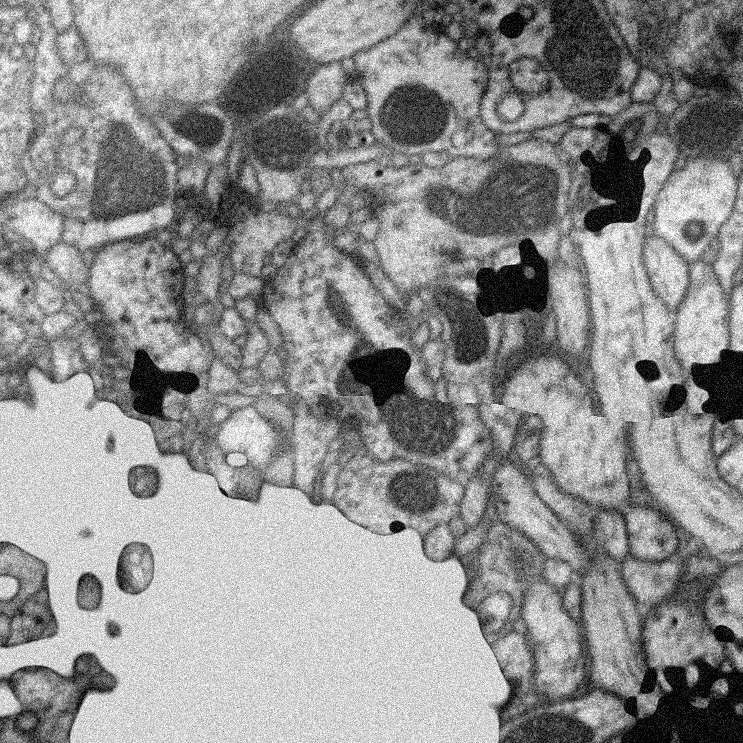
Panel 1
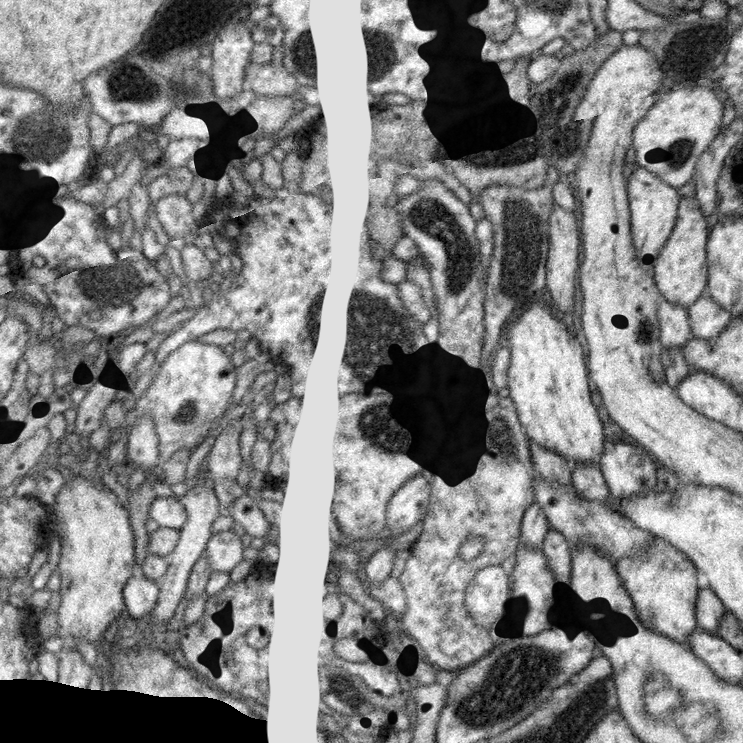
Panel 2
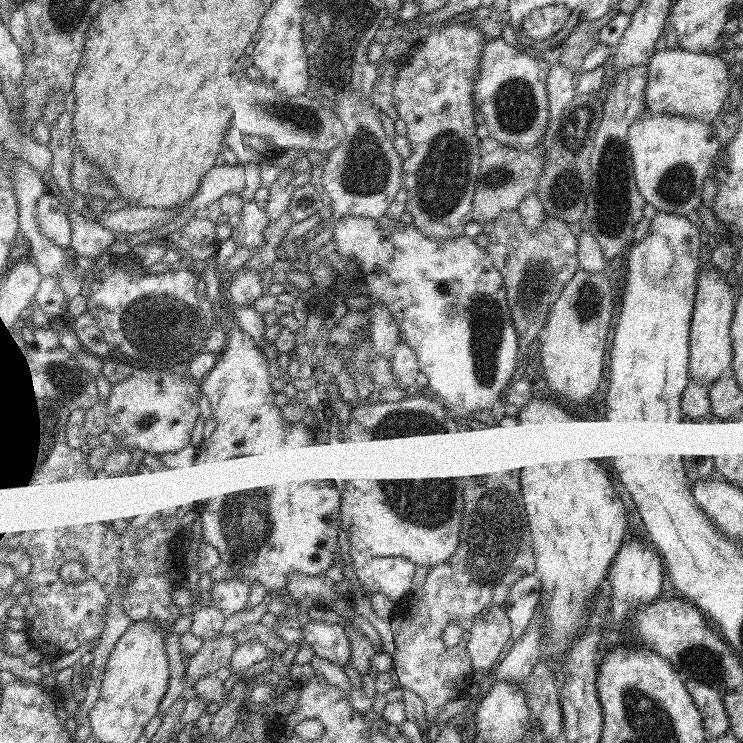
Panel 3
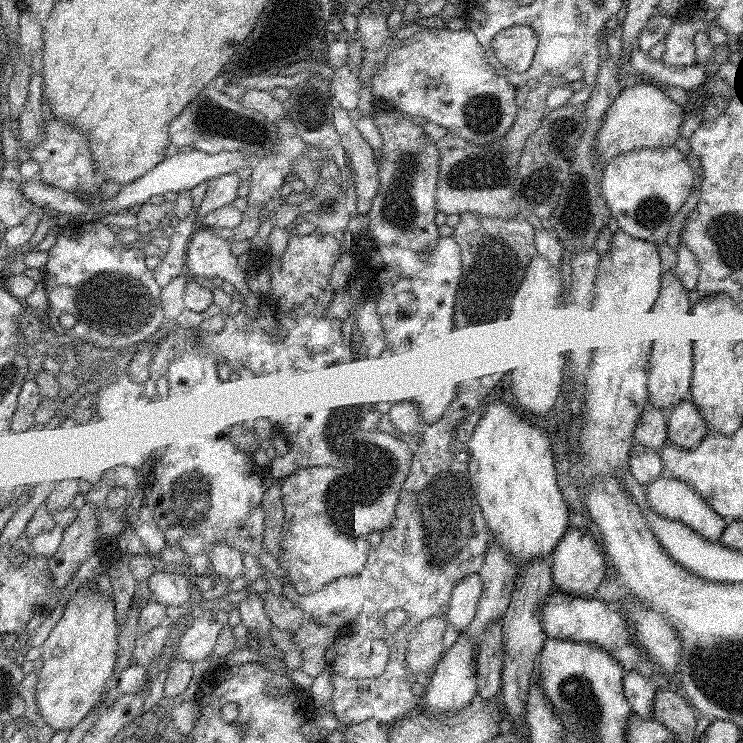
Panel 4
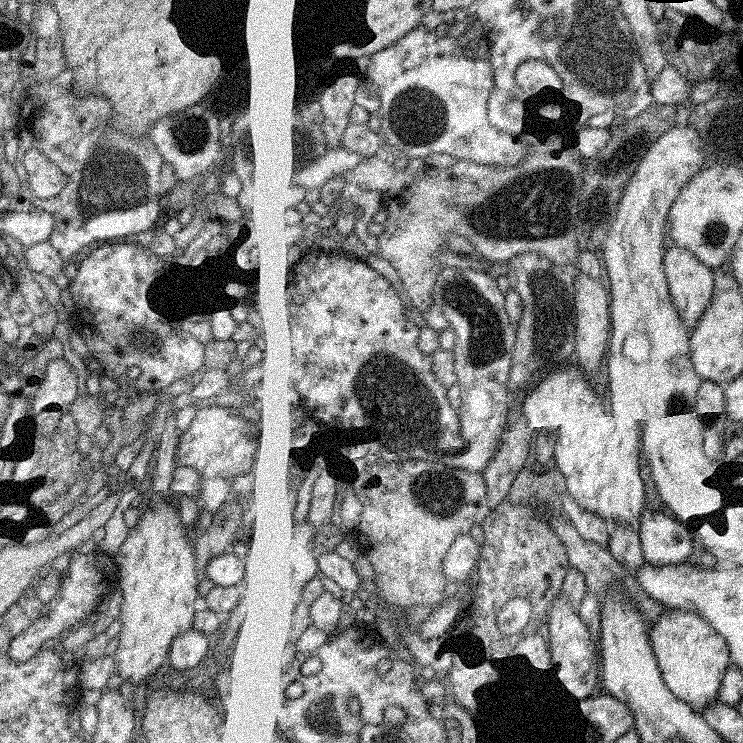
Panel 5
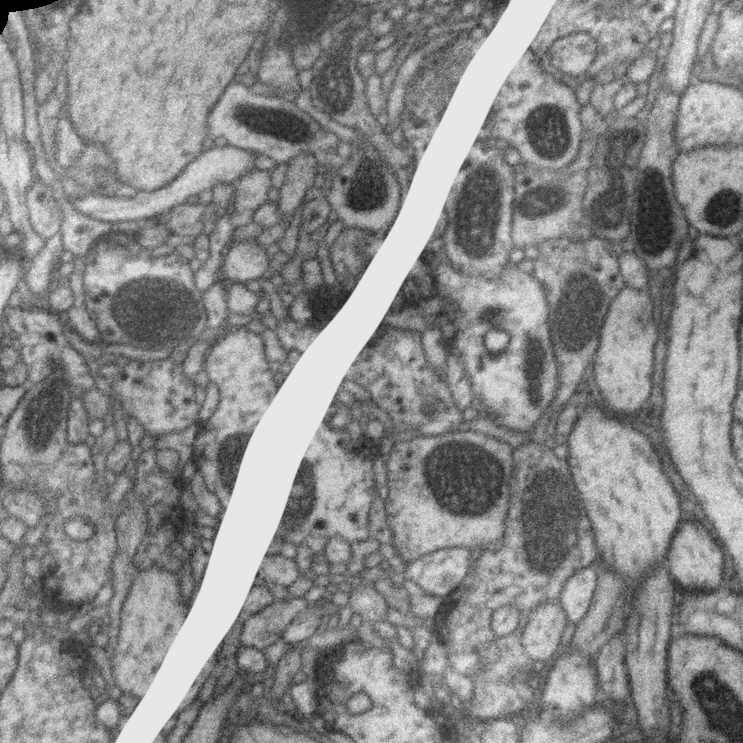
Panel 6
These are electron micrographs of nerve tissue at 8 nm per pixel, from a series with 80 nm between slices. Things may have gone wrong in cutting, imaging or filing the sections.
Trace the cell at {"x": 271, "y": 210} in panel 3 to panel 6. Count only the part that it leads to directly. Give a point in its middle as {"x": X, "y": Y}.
{"x": 301, "y": 171}

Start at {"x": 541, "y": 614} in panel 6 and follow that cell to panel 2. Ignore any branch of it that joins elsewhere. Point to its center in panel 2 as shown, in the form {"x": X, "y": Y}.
{"x": 488, "y": 596}

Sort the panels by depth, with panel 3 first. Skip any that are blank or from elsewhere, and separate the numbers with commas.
3, 6, 4, 2, 5, 1

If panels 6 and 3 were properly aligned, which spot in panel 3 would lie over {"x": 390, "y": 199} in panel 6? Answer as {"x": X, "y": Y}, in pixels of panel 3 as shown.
{"x": 384, "y": 187}

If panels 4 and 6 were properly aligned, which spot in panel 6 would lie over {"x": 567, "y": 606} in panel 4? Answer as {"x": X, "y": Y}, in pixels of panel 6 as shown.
{"x": 688, "y": 594}

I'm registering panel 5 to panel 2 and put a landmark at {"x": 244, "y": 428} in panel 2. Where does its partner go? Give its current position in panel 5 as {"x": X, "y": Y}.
{"x": 337, "y": 492}

